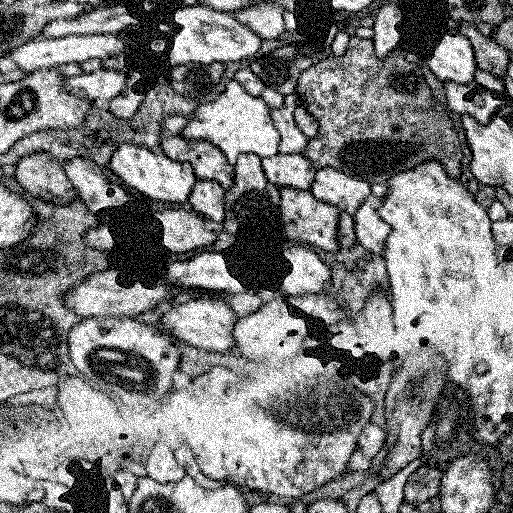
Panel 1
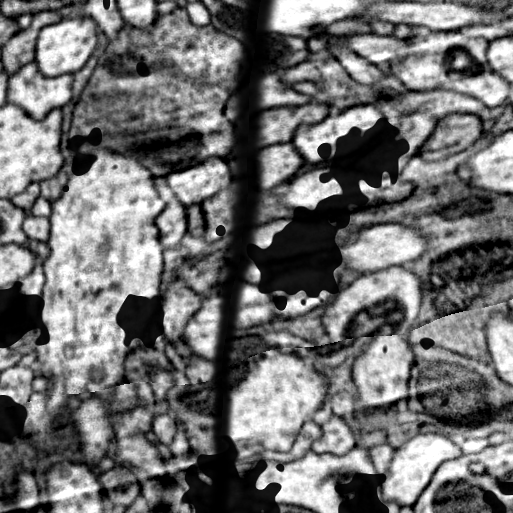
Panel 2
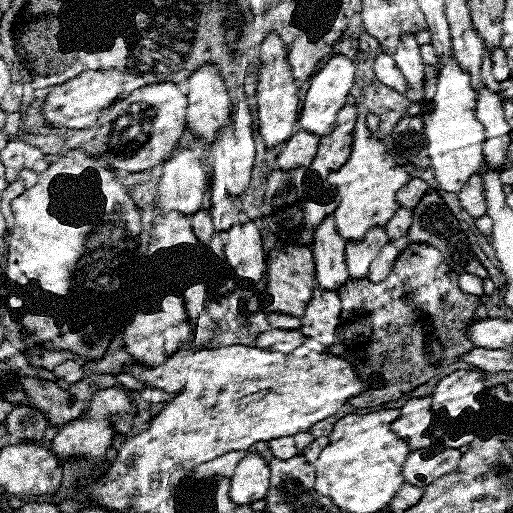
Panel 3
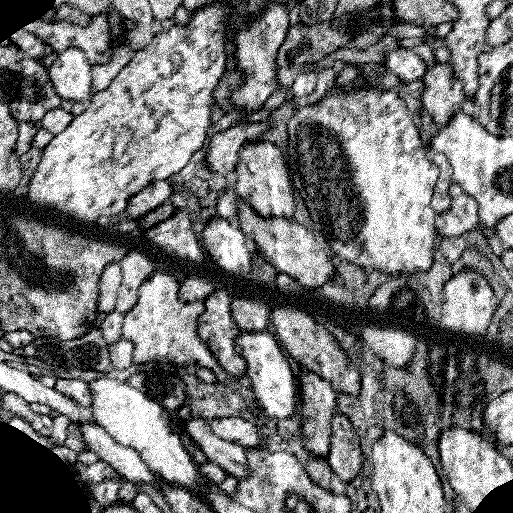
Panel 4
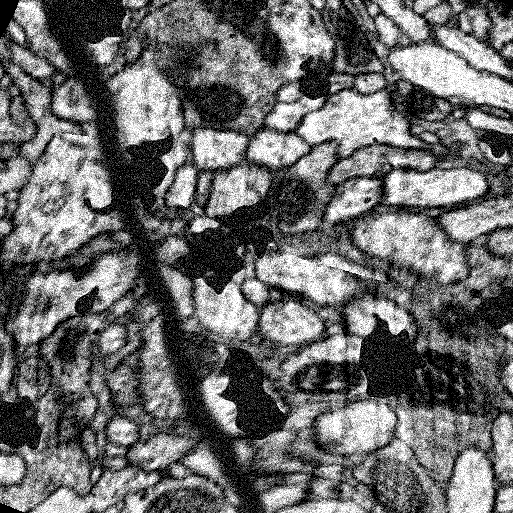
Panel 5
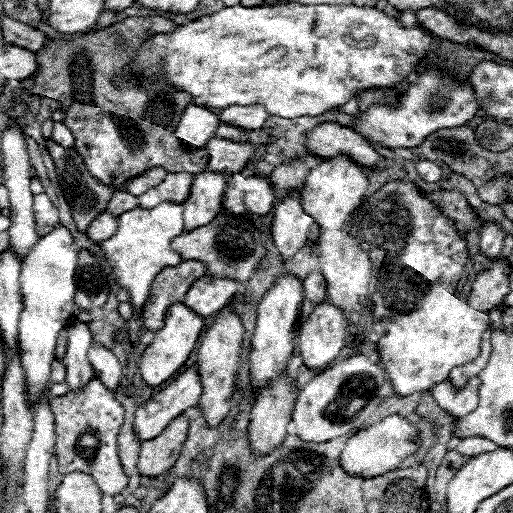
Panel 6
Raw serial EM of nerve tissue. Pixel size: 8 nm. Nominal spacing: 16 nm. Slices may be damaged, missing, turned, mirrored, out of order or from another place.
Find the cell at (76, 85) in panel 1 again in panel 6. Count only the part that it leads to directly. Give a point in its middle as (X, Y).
(80, 369)

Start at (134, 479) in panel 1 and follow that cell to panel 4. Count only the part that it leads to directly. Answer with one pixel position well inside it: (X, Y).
(507, 229)

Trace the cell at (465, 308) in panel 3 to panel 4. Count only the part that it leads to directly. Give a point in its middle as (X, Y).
(41, 268)

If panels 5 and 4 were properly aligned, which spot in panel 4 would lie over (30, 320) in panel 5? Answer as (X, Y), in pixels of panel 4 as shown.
(270, 25)

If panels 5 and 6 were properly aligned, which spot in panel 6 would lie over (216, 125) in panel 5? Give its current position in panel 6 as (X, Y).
(176, 120)

